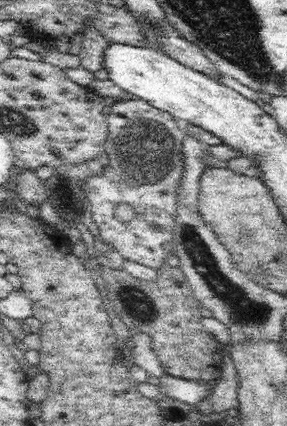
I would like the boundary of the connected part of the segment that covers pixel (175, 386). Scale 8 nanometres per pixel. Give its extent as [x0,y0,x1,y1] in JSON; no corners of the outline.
[158,375,212,405]

